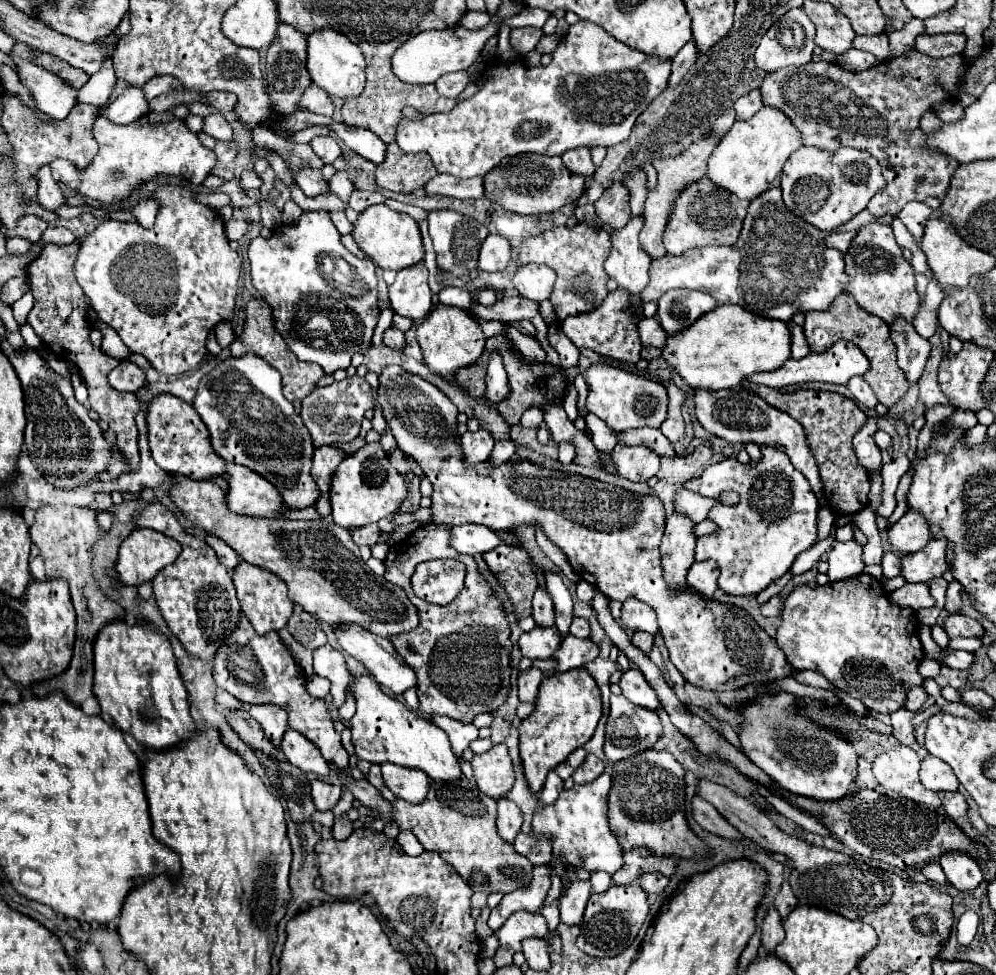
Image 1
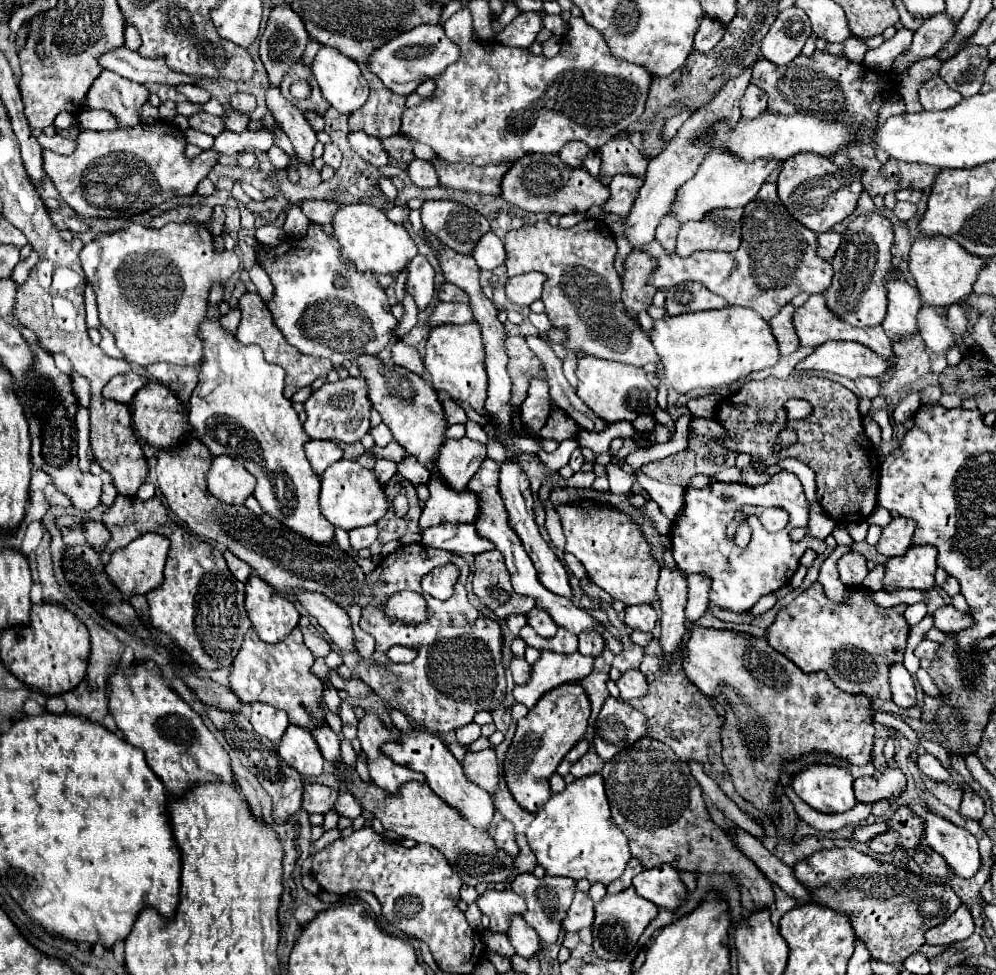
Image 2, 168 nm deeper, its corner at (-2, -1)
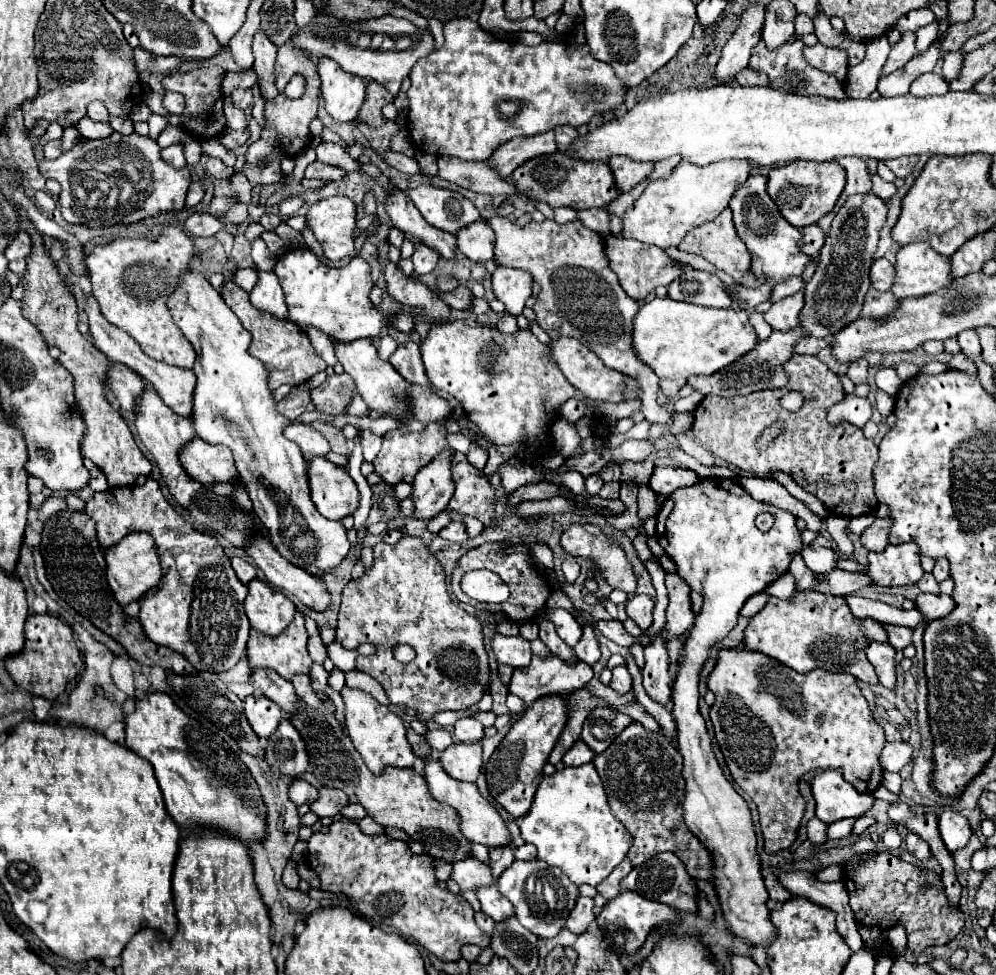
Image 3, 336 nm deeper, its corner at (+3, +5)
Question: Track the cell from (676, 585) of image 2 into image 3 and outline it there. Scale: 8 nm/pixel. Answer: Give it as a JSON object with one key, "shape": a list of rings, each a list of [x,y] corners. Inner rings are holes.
{"shape":[[[654,641],[654,645],[648,645],[644,649],[646,655],[646,667],[642,669],[644,675],[644,689],[646,693],[660,705],[668,705],[670,701],[670,673],[668,673],[668,655],[666,655],[666,643]]]}

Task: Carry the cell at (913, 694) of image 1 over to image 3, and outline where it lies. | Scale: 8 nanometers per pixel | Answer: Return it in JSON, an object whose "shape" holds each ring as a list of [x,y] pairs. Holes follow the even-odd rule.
{"shape":[[[866,641],[866,657],[874,665],[878,679],[884,687],[894,689],[896,685],[896,661],[894,661],[894,647],[890,643],[878,643],[878,641]]]}

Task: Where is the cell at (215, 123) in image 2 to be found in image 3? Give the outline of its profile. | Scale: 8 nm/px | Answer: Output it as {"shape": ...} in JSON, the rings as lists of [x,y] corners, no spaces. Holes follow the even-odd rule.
{"shape":[[[166,91],[164,93],[164,99],[162,99],[162,105],[168,113],[174,113],[174,115],[180,115],[182,109],[184,109],[184,97],[178,95],[178,93],[170,93]]]}

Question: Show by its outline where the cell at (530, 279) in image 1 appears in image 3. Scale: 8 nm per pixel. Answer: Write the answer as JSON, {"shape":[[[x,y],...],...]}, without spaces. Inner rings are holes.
{"shape":[[[496,267],[492,273],[492,291],[506,305],[506,313],[520,315],[526,299],[532,295],[532,277],[522,269]]]}

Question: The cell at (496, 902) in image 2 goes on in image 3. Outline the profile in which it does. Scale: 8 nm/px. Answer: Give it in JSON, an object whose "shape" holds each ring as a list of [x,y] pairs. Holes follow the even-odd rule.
{"shape":[[[468,857],[464,861],[452,863],[452,879],[460,885],[460,889],[474,889],[474,885],[490,885],[496,883],[490,879],[490,867],[476,857]]]}

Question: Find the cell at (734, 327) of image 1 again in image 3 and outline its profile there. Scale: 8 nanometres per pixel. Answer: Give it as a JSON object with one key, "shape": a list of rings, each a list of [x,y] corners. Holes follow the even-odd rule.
{"shape":[[[656,297],[640,307],[634,317],[632,345],[636,357],[660,379],[660,391],[676,397],[690,375],[712,375],[730,365],[742,353],[754,349],[758,337],[748,321],[748,311],[710,309],[692,303],[678,303],[670,297]]]}

